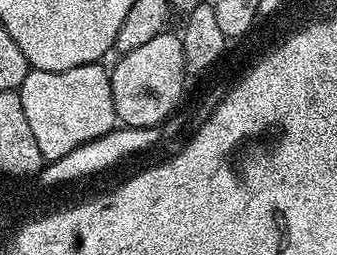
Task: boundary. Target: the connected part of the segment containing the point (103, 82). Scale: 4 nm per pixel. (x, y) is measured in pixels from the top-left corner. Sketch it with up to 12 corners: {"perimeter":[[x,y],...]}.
{"perimeter":[[101,63],[19,88],[42,160],[118,126]]}

